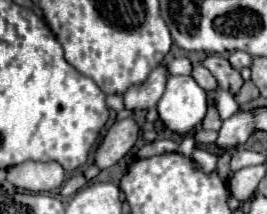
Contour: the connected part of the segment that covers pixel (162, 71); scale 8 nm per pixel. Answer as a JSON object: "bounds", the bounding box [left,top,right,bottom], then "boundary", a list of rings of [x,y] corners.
{"bounds":[124,66,168,110],"boundary":[[[158,66],[144,84],[134,86],[124,94],[126,108],[128,110],[150,110],[150,108],[154,108],[164,94],[166,80],[168,80],[166,66]]]}

